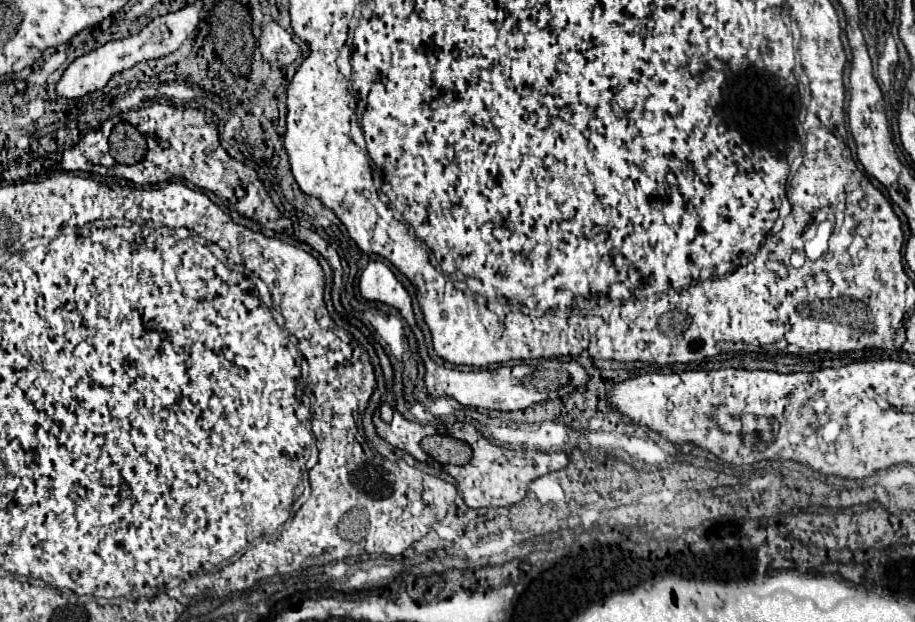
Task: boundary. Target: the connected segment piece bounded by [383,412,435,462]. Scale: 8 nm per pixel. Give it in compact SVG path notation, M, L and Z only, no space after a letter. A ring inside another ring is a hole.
M399 412L393 414L391 424L385 426L385 440L389 444L393 444L395 448L401 448L405 452L409 452L413 458L425 462L425 452L421 448L421 440L429 434L435 434L433 426L421 426L417 422L409 422L405 420Z

